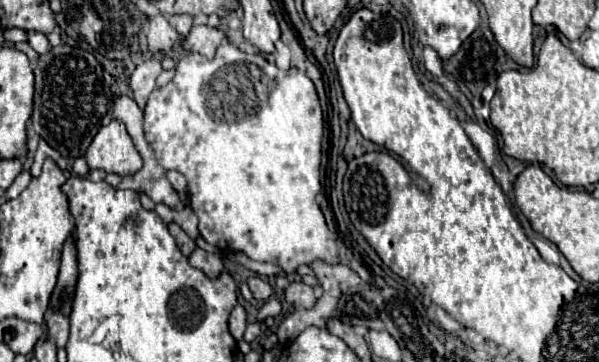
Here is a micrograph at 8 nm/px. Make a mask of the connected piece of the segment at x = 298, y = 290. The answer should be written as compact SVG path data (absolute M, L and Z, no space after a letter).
M295 281L291 283L287 289L285 289L285 301L295 305L295 307L303 307L303 309L311 309L315 305L315 295L313 295L313 289L301 281Z

